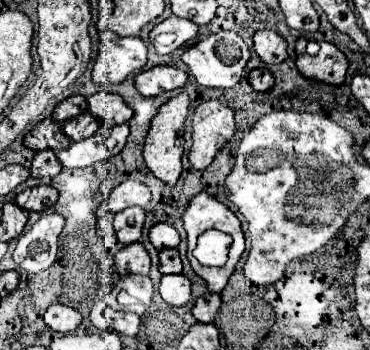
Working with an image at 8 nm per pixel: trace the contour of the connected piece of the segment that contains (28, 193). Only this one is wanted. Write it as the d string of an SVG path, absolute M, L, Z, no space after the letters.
M40 185L40 187L30 187L16 197L16 205L20 205L26 211L46 211L56 203L56 189Z

